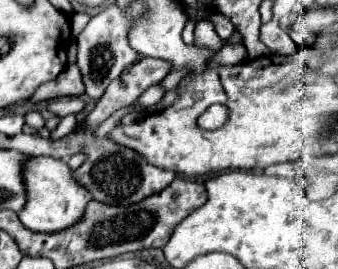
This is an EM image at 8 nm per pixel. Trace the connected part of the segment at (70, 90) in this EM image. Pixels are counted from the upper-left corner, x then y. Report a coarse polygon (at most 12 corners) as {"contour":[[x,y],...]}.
{"contour":[[71,64],[37,88],[31,100],[81,96],[85,86],[77,64]]}

